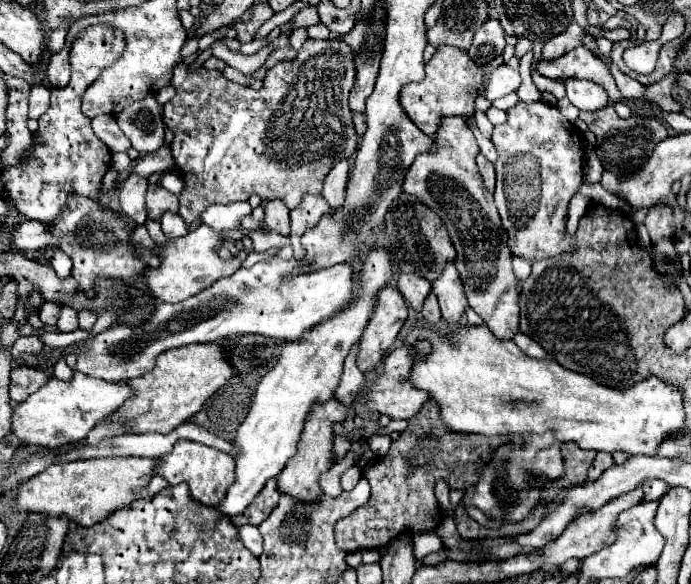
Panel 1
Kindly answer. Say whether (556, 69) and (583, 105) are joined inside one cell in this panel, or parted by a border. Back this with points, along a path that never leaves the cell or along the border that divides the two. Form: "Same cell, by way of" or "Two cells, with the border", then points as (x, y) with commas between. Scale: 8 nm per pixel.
Two cells, with the border (564, 80), (569, 78), (576, 78), (585, 79), (597, 83), (598, 85), (601, 85), (603, 88), (605, 88), (606, 93), (609, 95), (609, 102)

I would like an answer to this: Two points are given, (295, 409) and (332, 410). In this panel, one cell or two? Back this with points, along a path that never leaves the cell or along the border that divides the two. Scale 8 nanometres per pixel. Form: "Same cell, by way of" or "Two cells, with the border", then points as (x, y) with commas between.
Two cells, with the border (276, 478), (279, 472), (286, 466), (287, 460), (290, 460), (295, 455), (303, 424), (311, 408), (316, 403), (326, 402), (334, 396)

